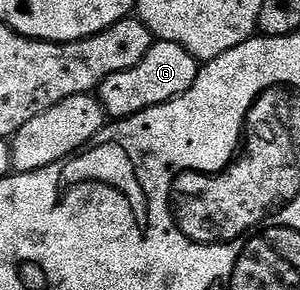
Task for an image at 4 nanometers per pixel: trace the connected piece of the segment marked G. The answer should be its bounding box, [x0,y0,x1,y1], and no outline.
[95,41,199,119]

